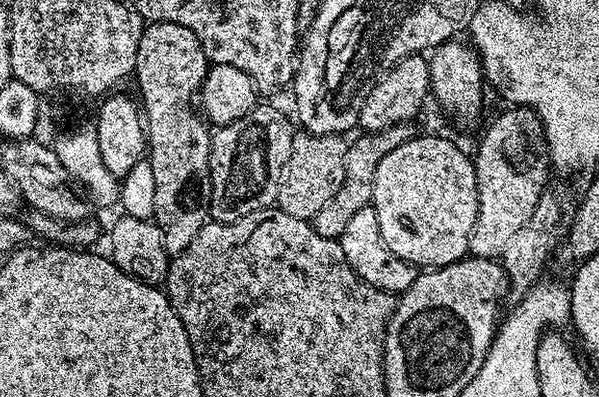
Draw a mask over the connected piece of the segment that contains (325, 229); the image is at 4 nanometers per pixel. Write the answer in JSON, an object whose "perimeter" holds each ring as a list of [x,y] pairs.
{"perimeter":[[[409,122],[396,124],[387,130],[365,132],[357,141],[354,139],[350,143],[343,186],[339,186],[339,190],[335,190],[335,198],[331,198],[331,202],[327,206],[323,206],[323,210],[319,210],[319,214],[315,214],[311,221],[313,229],[320,236],[337,240],[343,234],[343,230],[351,223],[353,215],[358,210],[372,205],[375,170],[379,166],[379,162],[383,158],[387,158],[387,154],[391,154],[391,150],[395,150],[395,146],[403,146],[403,142],[413,139],[415,135],[413,127],[414,125]]]}

